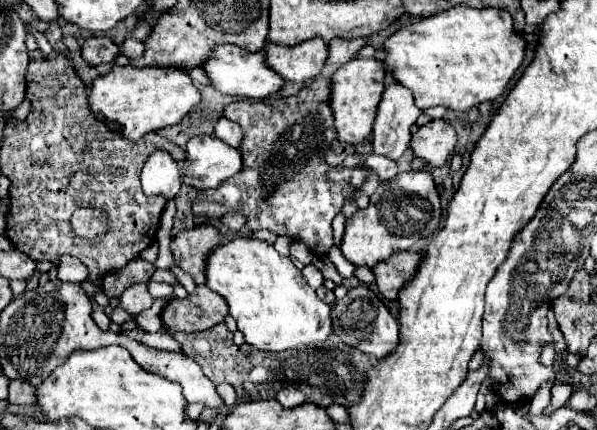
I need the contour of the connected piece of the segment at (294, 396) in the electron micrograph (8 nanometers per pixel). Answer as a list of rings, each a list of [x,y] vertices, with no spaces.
[[[283,387],[279,393],[277,393],[277,401],[283,405],[283,407],[297,407],[297,405],[301,405],[301,403],[305,403],[307,399],[305,399],[305,395],[299,391],[299,389],[295,389],[295,387]]]

